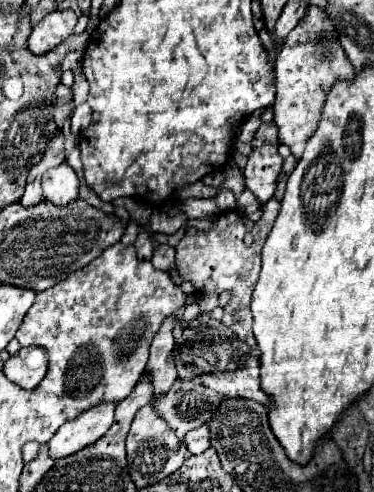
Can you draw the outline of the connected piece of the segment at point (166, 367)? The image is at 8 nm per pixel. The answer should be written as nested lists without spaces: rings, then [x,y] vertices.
[[[176,314],[168,316],[150,344],[150,360],[146,370],[152,374],[154,380],[154,398],[162,396],[172,386],[172,380],[178,376],[172,360],[172,348],[174,348],[172,328],[176,326],[176,320],[178,320]]]

